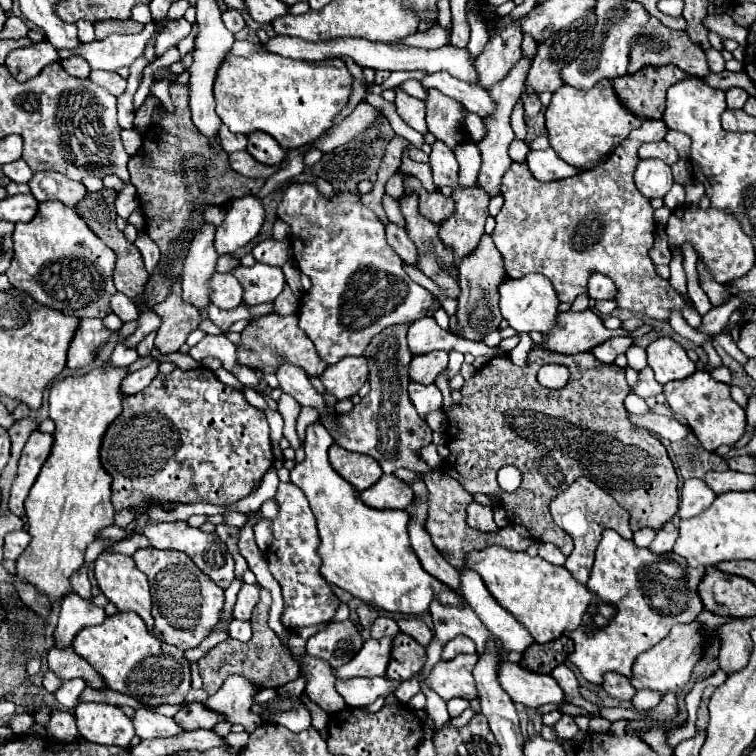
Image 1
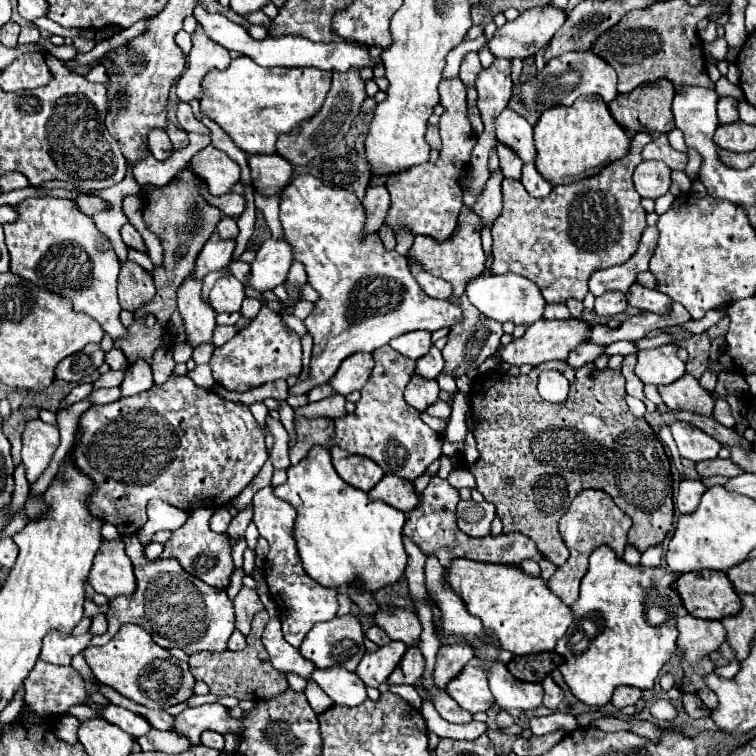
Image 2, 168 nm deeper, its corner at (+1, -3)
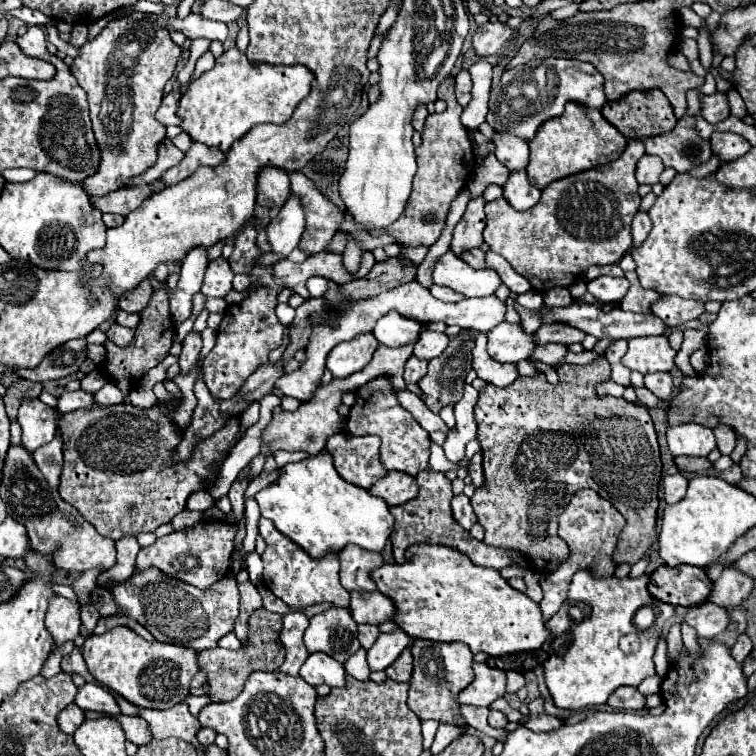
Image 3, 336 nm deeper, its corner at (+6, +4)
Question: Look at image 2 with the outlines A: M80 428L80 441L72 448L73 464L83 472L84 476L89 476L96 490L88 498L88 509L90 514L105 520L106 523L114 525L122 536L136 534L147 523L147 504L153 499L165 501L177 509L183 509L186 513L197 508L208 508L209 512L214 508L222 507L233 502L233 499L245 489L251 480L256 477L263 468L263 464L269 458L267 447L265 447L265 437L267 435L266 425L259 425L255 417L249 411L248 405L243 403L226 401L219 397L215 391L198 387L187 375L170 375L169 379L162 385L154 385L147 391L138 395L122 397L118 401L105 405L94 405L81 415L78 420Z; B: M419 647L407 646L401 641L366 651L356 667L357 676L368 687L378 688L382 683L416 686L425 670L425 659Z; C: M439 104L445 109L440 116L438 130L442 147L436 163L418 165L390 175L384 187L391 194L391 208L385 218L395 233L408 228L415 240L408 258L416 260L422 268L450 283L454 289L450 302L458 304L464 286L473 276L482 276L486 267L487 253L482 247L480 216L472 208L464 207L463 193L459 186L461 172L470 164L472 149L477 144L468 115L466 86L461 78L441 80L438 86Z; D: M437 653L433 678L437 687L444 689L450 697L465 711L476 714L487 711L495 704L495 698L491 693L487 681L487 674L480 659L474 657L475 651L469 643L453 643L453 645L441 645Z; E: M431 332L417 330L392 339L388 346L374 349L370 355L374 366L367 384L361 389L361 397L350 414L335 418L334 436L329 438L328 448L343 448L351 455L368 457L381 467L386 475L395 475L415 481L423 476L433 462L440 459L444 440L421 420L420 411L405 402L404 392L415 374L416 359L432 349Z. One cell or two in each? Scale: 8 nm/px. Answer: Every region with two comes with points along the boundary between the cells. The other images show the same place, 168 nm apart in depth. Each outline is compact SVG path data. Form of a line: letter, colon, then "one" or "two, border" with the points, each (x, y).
A: one
B: two, border (407, 646), (403, 655), (386, 678), (386, 682)
C: two, border (463, 207), (459, 210), (455, 229), (446, 239), (436, 240), (420, 234), (415, 236)
D: two, border (473, 656), (457, 673), (444, 688)
E: two, border (388, 346), (390, 345), (400, 354), (415, 360)

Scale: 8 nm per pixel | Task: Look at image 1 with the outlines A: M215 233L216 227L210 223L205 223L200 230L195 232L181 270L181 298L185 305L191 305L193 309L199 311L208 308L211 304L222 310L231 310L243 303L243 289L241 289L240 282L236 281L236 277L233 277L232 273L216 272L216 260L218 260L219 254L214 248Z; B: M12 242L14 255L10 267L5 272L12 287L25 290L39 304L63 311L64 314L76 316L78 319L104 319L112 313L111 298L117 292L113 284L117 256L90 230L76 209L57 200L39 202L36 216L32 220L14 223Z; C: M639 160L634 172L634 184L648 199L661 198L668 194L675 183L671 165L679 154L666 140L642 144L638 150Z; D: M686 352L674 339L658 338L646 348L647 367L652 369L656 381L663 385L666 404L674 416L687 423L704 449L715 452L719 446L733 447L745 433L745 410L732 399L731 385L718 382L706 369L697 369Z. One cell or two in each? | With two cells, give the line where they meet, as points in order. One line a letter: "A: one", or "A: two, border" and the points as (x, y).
A: two, border (216, 272), (210, 279), (212, 290), (210, 292), (211, 303)
B: one
C: two, border (641, 159), (658, 158), (670, 165)
D: two, border (697, 369), (686, 377), (673, 379), (663, 385)

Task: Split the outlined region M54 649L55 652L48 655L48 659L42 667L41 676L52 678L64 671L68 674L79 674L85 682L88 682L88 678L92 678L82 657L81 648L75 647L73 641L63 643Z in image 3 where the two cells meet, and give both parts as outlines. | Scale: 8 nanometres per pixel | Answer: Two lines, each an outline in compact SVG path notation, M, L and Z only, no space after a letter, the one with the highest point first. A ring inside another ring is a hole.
M68 641L63 643L61 646L55 647L55 652L48 655L48 659L42 667L41 676L44 676L45 678L52 678L52 676L63 672L63 670L61 670L62 658L68 653L71 653L71 650L74 648L75 644L73 641Z
M75 647L71 650L71 653L62 658L61 670L68 674L79 674L85 682L88 682L88 678L92 678L92 675L88 673L86 663L82 657L81 648Z

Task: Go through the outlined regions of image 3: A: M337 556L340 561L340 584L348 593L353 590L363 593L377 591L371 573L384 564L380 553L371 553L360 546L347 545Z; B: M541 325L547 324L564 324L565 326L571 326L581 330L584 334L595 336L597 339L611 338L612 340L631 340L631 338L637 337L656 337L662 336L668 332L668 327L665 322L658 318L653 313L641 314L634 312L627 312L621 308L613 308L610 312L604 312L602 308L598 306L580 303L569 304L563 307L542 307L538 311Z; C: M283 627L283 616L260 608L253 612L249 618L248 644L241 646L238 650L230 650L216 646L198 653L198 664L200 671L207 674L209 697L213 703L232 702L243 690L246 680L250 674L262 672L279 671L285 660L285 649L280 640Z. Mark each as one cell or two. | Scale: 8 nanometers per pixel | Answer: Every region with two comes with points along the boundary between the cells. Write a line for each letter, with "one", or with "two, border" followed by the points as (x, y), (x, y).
A: one
B: one
C: one

